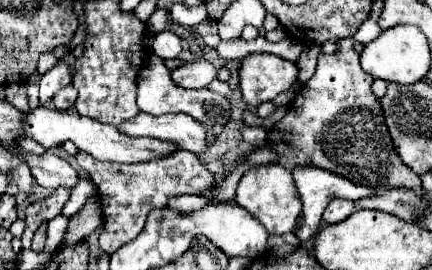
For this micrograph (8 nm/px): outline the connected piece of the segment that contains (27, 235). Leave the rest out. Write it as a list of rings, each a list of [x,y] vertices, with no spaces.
[[[58,188],[54,190],[48,198],[44,200],[38,200],[34,204],[30,204],[26,208],[26,216],[24,216],[24,222],[26,222],[26,230],[22,234],[22,248],[30,248],[30,242],[32,242],[32,236],[34,232],[38,230],[38,226],[44,222],[44,220],[52,220],[56,218],[64,204],[70,200],[70,190],[68,188]]]

